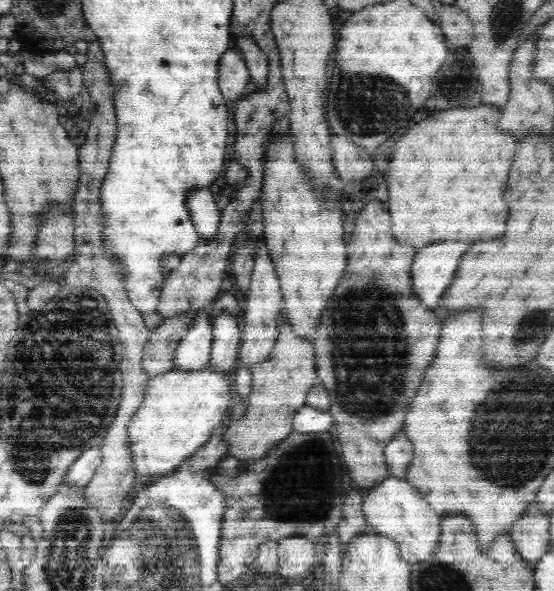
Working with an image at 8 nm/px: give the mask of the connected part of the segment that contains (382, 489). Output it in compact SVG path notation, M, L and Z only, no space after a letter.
M389 475L377 486L373 486L365 495L362 512L367 519L369 531L395 541L403 560L409 563L422 562L434 553L441 535L442 527L439 525L442 525L442 519L406 478Z

